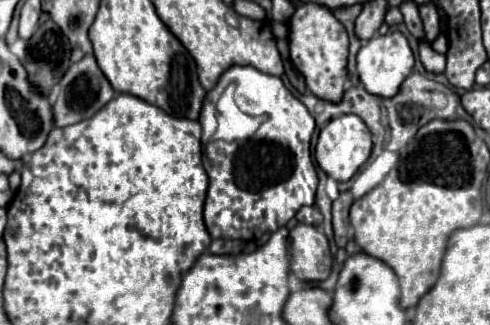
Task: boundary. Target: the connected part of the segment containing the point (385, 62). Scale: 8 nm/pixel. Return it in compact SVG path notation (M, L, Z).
M395 31L389 35L379 35L373 37L369 41L365 41L357 53L357 73L359 73L359 81L363 83L363 87L367 89L367 93L377 95L377 97L393 97L399 91L399 85L403 83L403 79L411 73L413 69L413 51L407 43L407 39Z

